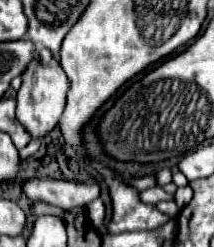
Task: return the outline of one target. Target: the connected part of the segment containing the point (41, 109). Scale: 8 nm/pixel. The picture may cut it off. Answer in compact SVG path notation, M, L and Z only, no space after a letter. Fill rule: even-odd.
M37 60L23 72L21 78L23 86L17 92L17 120L31 134L31 138L45 138L57 126L65 110L69 78L65 76L61 66L43 66Z

